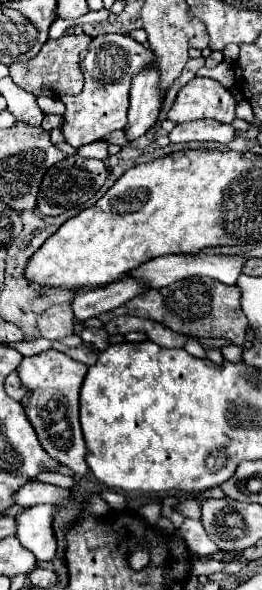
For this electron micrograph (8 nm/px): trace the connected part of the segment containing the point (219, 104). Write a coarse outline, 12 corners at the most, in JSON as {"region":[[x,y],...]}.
{"region":[[193,78],[167,118],[231,124],[235,100],[217,80]]}

